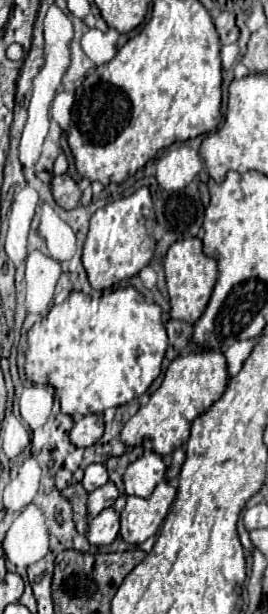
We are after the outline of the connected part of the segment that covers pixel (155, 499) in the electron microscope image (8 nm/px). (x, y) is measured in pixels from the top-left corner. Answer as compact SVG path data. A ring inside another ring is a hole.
M163 481L155 487L149 499L127 497L127 505L121 511L121 537L125 543L141 545L157 533L169 507L177 497L177 489Z

